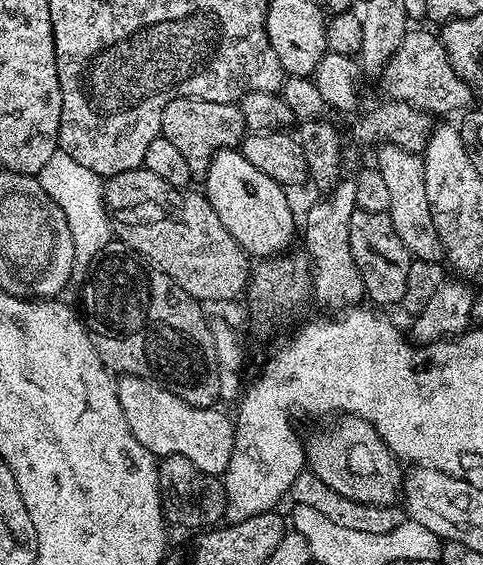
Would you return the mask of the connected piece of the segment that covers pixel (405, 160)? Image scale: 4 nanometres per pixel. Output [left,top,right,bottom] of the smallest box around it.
[375,144,444,263]

